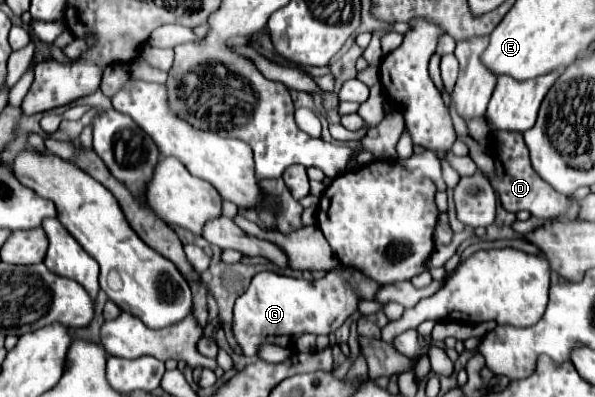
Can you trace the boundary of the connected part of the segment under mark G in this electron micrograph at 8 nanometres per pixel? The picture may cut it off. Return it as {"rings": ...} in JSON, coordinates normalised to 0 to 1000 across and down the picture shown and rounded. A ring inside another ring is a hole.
{"rings":[[[568,670],[548,685],[538,705],[501,705],[471,695],[464,685],[437,685],[427,695],[420,725],[397,756],[393,771],[393,841],[413,897],[430,897],[434,872],[447,851],[471,851],[471,872],[491,872],[504,841],[558,841],[575,811],[602,781],[602,751],[629,756],[639,715],[615,700],[605,680]]]}

